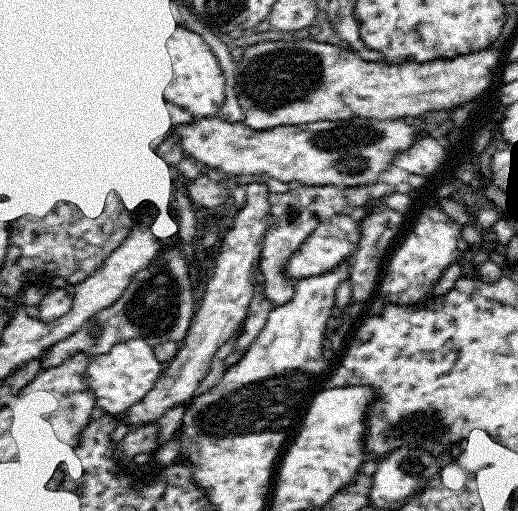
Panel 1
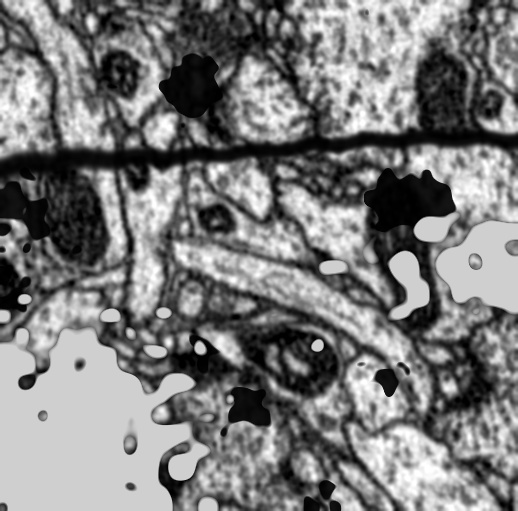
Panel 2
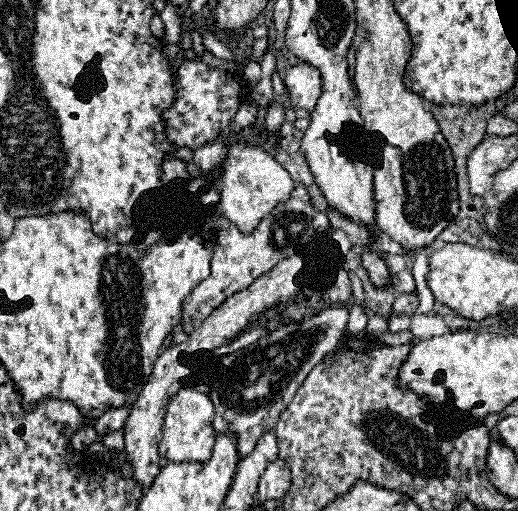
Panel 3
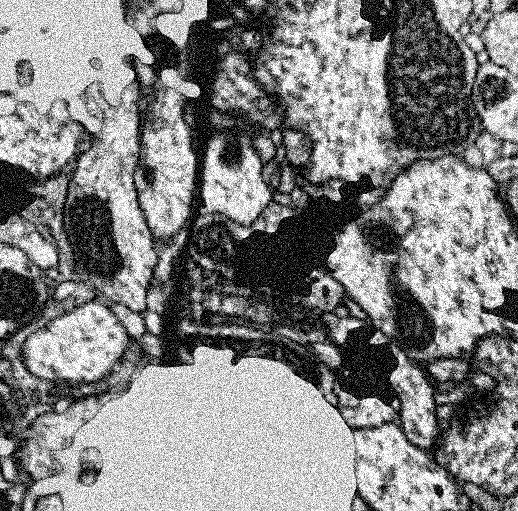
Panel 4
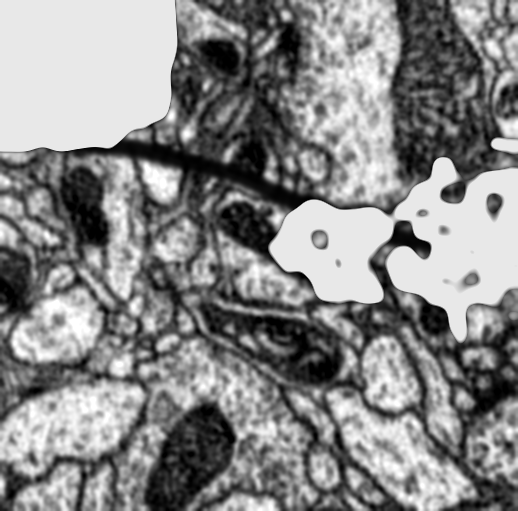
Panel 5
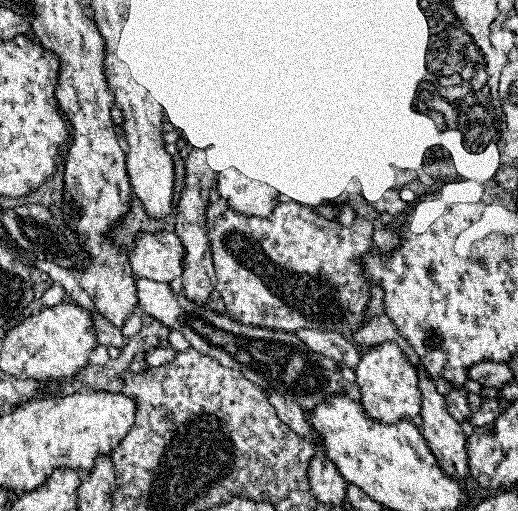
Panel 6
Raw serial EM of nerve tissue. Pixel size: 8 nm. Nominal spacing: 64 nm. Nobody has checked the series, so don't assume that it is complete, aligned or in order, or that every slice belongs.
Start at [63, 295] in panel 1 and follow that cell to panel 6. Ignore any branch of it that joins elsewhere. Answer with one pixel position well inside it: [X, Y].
[327, 485]

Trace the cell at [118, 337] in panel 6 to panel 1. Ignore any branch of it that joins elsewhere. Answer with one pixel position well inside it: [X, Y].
[169, 153]

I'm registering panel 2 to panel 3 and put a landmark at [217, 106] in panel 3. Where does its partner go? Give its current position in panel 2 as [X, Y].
[255, 120]

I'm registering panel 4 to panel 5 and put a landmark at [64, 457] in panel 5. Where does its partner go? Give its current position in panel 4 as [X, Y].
[90, 469]

